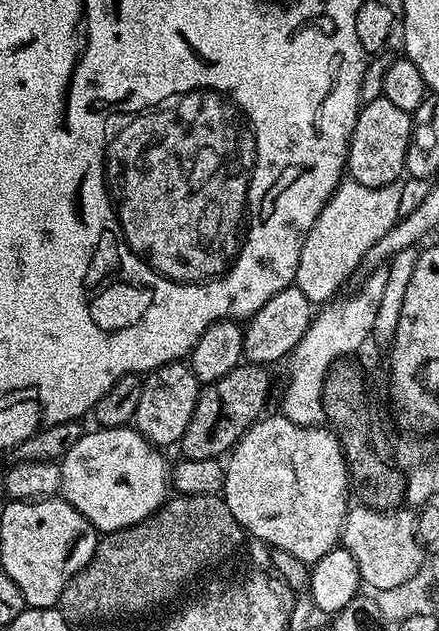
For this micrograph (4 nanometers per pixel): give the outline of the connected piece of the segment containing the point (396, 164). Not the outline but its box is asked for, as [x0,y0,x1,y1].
[346,98,412,186]

